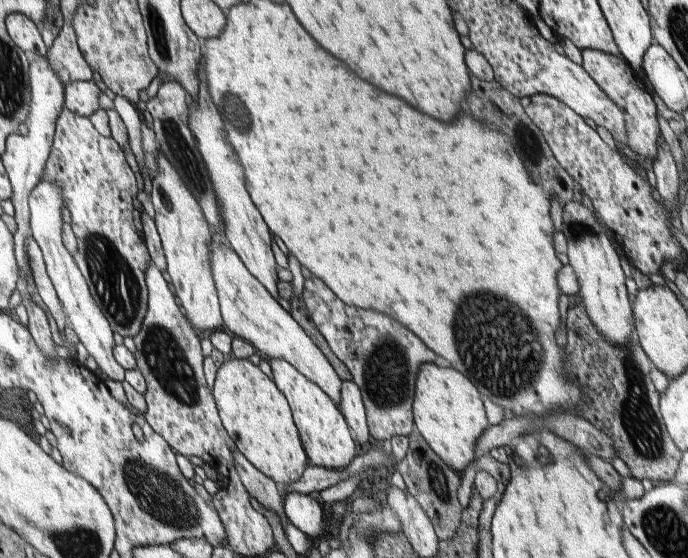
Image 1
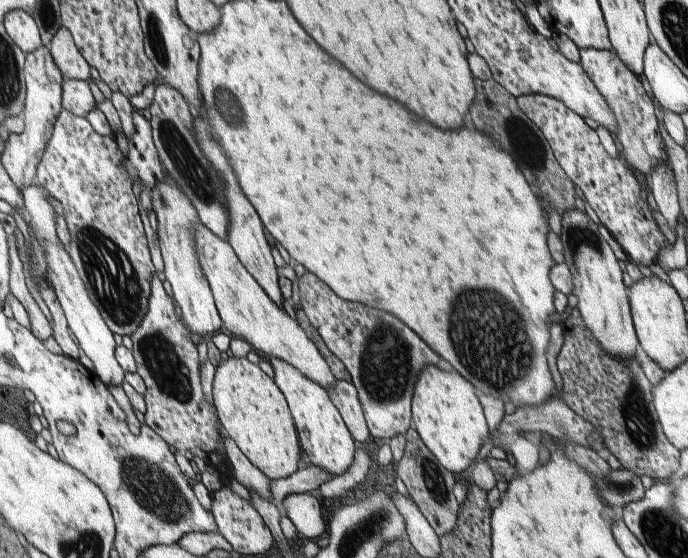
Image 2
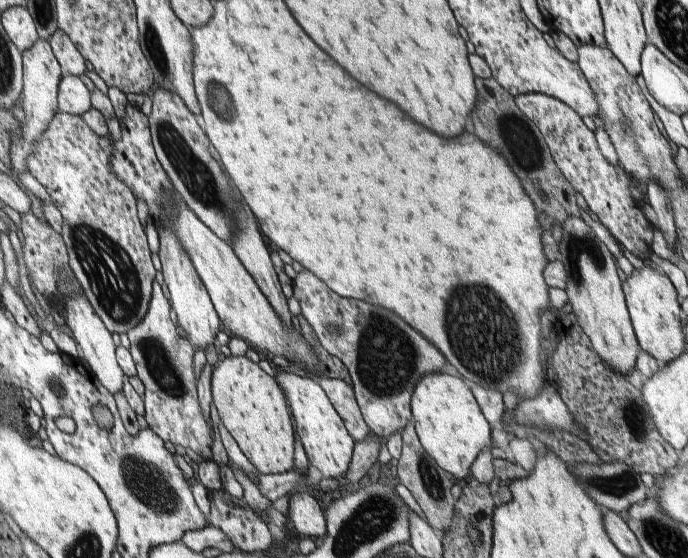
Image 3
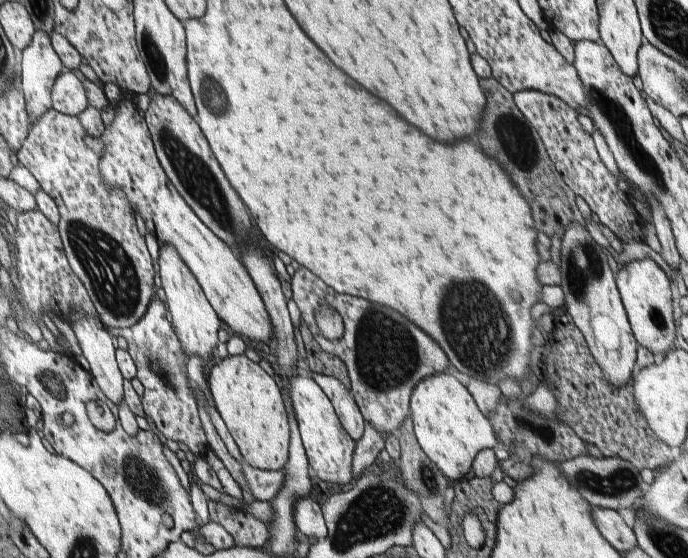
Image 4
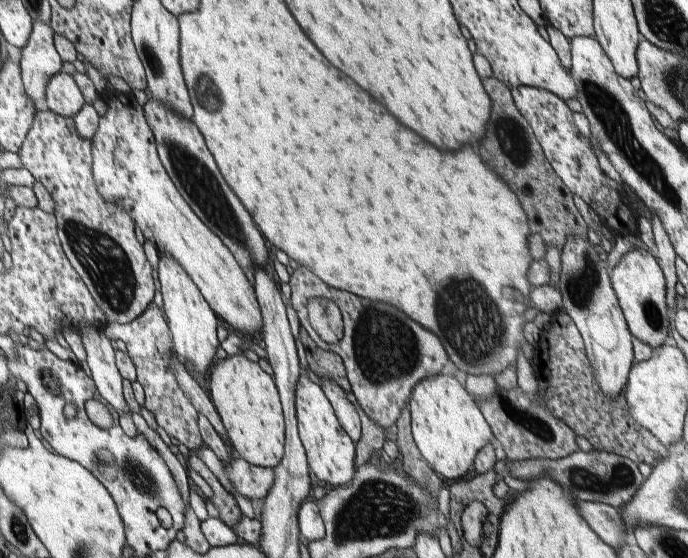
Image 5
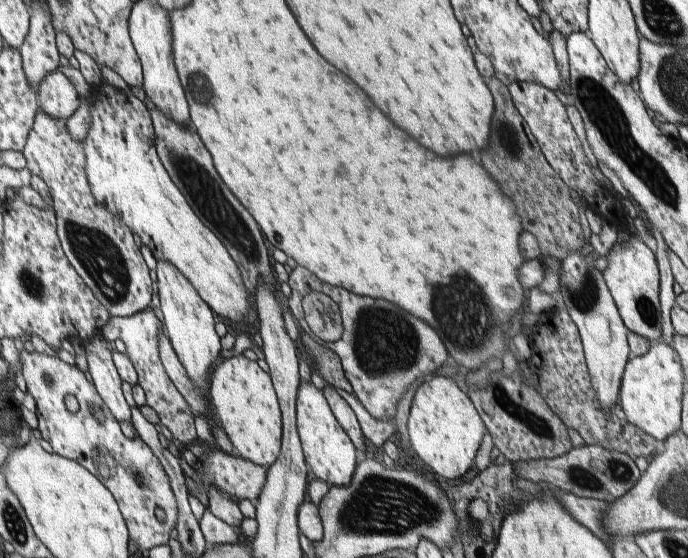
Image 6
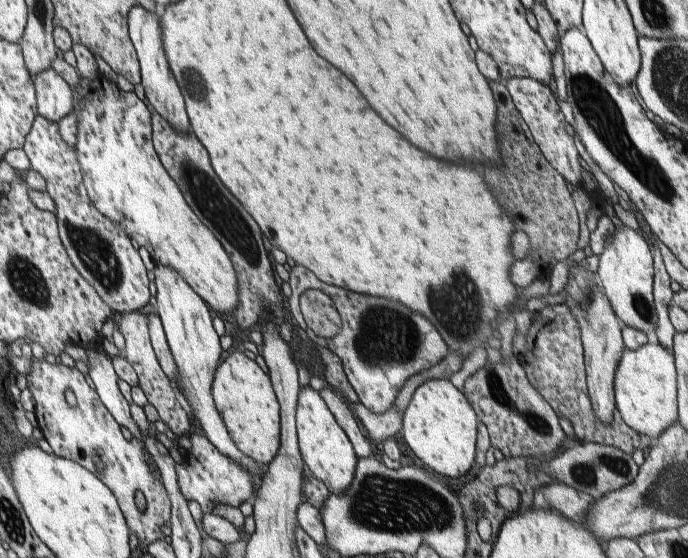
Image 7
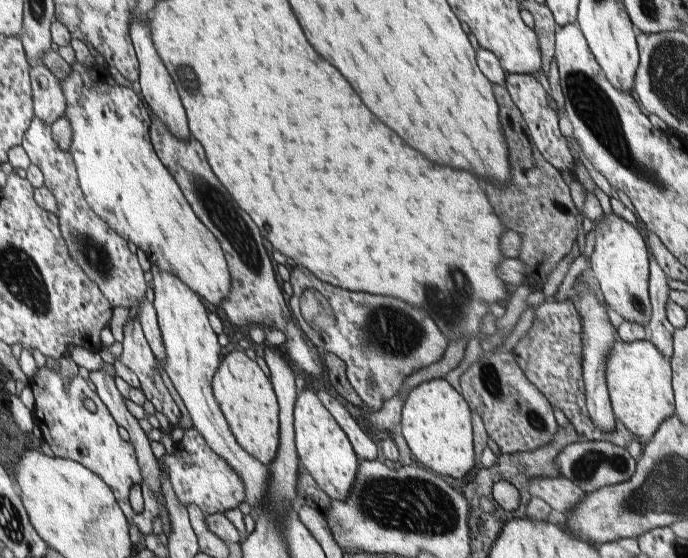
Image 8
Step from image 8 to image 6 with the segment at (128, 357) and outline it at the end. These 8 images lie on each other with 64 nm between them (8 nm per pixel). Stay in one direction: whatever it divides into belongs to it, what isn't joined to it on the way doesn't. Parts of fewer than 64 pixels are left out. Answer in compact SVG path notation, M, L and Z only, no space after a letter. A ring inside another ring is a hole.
M150 309L142 310L124 318L110 318L104 325L103 337L110 342L120 338L126 346L126 353L132 361L137 372L138 384L144 389L146 405L150 406L160 418L160 424L166 426L172 436L177 438L182 444L188 447L196 441L196 428L194 428L194 414L190 410L190 405L186 404L186 399L176 390L176 385L168 378L165 365L160 355L159 338L162 332L166 333L165 326L156 313Z

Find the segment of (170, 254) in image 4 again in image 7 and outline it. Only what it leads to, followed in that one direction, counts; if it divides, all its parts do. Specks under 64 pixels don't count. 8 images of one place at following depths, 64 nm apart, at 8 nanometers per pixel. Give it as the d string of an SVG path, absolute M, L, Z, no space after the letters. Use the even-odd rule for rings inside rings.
M156 264L153 271L155 274L155 307L179 370L179 387L182 387L187 402L191 404L192 414L200 423L202 432L206 433L209 441L221 453L237 461L241 467L246 467L255 478L262 479L264 467L237 448L225 421L218 412L217 405L212 402L212 378L215 378L216 366L220 366L222 348L220 348L220 338L212 326L212 316L210 316L206 301L202 300L185 277L173 268Z

